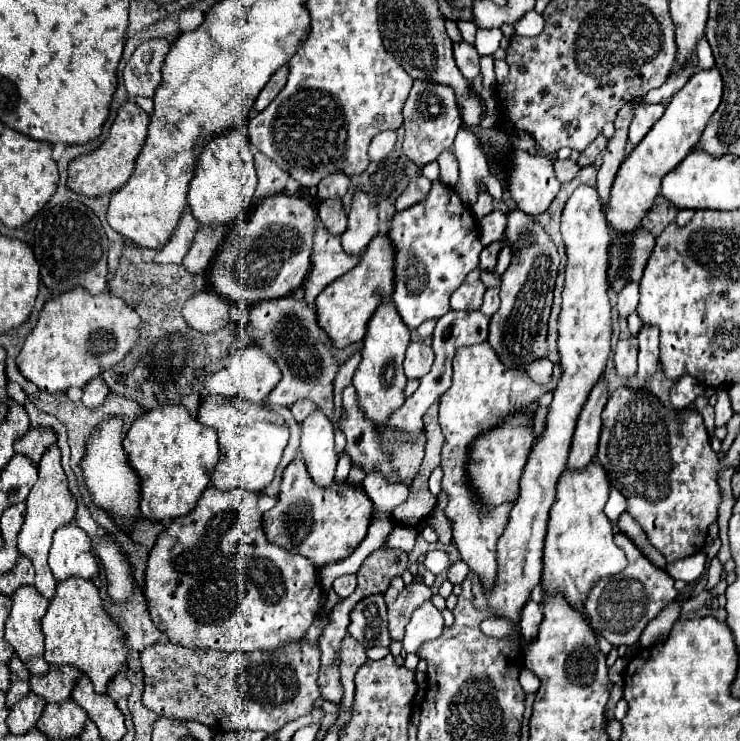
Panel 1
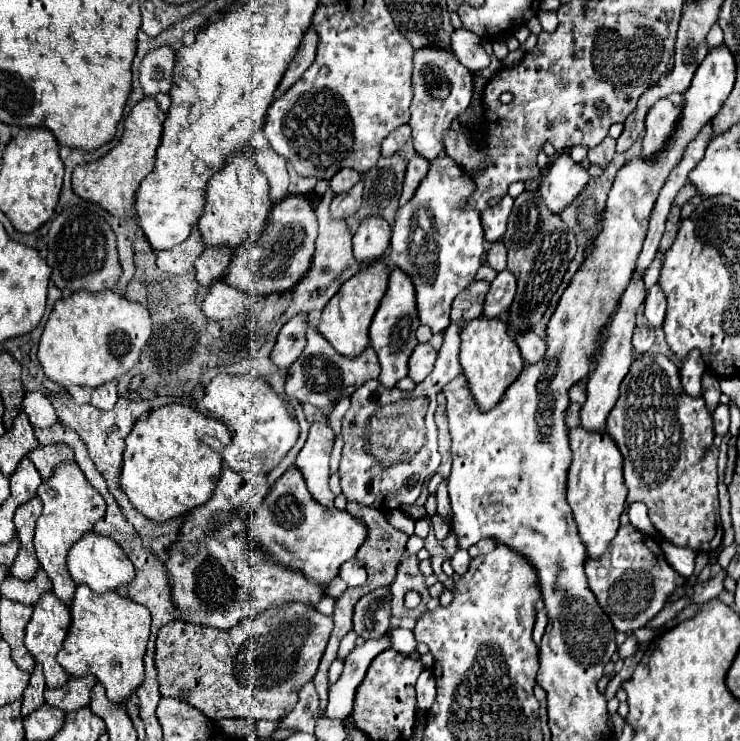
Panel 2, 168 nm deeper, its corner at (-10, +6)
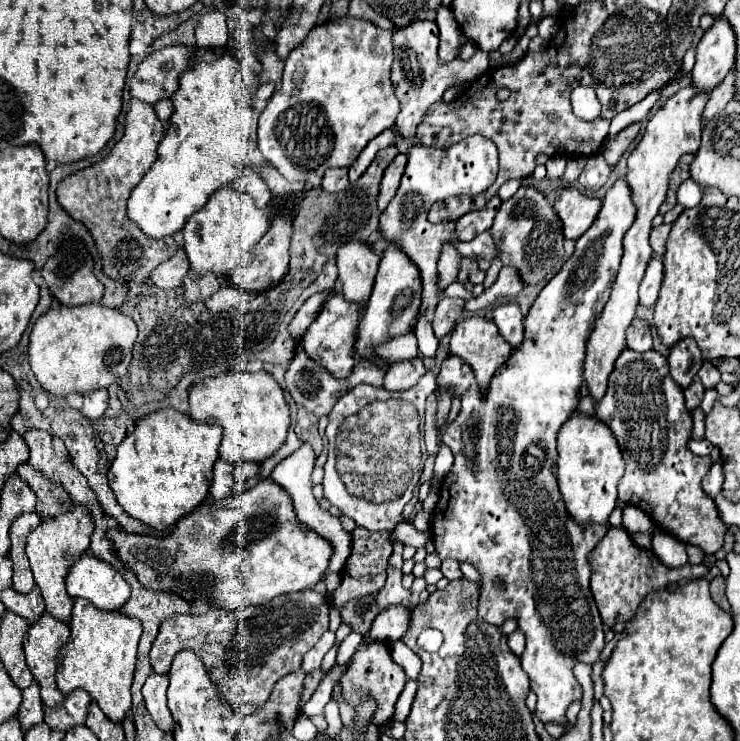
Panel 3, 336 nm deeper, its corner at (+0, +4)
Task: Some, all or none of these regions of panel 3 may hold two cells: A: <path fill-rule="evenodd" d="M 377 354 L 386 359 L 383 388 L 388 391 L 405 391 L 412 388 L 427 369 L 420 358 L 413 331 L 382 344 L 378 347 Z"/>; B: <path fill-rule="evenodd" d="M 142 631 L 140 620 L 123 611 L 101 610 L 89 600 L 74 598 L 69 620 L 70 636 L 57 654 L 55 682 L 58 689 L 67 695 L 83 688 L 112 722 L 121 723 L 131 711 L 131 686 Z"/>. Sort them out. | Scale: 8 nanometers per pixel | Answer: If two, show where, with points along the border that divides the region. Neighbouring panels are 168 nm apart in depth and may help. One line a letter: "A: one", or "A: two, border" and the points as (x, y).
A: two, border (418, 355), (402, 359), (387, 365)
B: one

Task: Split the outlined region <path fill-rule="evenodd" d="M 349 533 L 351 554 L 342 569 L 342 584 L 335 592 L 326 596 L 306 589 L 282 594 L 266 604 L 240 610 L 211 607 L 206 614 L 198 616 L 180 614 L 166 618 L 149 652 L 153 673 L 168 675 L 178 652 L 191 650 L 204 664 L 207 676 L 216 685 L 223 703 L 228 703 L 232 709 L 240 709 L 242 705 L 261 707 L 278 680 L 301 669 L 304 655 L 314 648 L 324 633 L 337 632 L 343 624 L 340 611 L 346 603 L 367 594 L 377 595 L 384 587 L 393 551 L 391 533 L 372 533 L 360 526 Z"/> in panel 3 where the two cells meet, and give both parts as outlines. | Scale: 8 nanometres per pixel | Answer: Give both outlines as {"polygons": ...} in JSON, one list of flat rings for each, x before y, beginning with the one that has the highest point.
{"polygons":[[[356,526,349,533,351,537,351,554,345,568,342,569,342,584,335,592,328,595,329,632,333,633,336,633,339,626,343,624,340,611,346,603,350,603,350,600,358,599,361,596,367,596,367,594,377,595,378,591,384,587,387,578,387,566,393,551,393,537,388,531,372,533,366,528]],[[306,589,274,597,266,604,240,610,211,607,206,614,166,618,149,652,155,675,168,675,178,652,191,650,204,664,223,703,232,709,242,705,261,707,274,684,301,669,304,655,329,631,328,596]]]}

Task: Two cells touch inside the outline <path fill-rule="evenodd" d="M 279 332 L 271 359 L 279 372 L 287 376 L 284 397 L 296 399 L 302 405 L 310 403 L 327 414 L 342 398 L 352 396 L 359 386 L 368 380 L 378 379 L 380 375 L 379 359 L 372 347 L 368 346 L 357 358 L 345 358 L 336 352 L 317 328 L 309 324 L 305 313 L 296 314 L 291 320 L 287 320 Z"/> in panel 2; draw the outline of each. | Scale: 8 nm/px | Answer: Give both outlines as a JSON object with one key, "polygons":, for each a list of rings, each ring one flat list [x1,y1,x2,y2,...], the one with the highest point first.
{"polygons":[[[305,313,296,314,280,329,273,347,271,359,279,368,280,373,286,374,293,362,301,356,307,344,306,334,308,316]],[[308,325,306,334,307,344,297,361,293,362,286,373,285,395,288,399,296,399,302,405,310,403,315,408,323,411,324,414,331,412,344,397,352,396,353,392,368,382,378,379,381,368,376,351,368,346,366,351,357,358,349,359,336,352,317,328]]]}

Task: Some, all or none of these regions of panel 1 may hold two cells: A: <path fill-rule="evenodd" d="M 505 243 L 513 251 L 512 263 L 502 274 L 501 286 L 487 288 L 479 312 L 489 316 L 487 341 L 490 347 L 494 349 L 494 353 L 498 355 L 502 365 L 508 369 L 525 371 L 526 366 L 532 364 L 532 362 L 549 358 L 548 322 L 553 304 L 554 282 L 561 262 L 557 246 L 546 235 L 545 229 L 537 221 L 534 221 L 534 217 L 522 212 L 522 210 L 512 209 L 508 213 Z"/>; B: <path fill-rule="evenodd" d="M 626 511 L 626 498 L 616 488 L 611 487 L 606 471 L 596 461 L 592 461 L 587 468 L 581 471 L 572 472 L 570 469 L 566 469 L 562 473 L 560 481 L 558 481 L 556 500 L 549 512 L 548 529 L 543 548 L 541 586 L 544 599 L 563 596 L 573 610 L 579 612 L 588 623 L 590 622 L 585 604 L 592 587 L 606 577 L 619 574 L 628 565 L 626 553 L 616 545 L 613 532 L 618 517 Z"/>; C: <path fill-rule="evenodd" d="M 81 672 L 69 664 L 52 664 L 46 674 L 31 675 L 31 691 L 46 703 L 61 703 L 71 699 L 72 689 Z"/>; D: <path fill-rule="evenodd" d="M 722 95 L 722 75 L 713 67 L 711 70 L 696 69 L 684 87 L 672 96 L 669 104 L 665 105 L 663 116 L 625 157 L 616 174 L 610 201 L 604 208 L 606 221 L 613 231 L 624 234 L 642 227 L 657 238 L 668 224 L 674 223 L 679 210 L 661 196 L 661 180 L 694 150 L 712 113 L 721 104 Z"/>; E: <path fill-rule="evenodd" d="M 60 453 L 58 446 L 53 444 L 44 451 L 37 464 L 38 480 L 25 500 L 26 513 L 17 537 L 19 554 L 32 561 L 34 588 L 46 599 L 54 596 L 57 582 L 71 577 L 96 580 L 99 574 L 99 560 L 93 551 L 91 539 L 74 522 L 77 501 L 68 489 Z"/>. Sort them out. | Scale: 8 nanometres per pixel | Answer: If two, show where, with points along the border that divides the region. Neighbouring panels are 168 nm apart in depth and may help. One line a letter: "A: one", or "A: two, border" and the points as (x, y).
A: two, border (499, 287), (499, 308), (489, 317)
B: two, border (611, 487), (608, 490), (605, 501), (604, 513), (613, 524)
C: one
D: two, border (660, 195), (653, 200), (653, 203), (641, 218), (641, 226)
E: two, border (73, 521), (64, 523), (51, 535), (47, 564), (57, 581)

